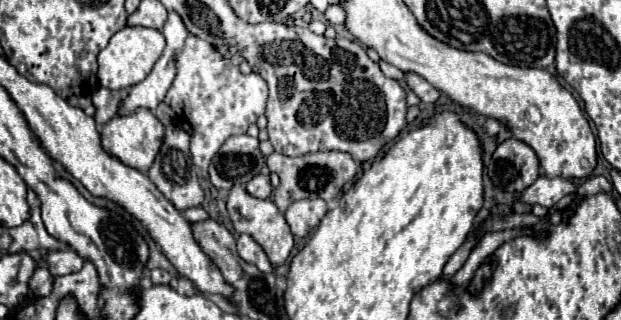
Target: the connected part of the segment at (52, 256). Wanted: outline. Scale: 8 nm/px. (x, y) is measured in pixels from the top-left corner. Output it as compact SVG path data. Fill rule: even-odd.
M70 248L58 250L58 252L46 252L44 260L46 260L46 268L50 270L52 276L72 274L72 272L78 272L82 268L80 256L76 256L76 252L72 252Z

